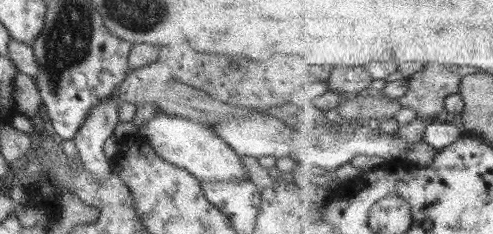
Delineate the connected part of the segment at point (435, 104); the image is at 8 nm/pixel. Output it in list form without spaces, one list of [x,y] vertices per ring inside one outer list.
[[[446,65],[441,70],[425,67],[407,78],[408,89],[398,100],[403,106],[417,111],[419,116],[429,120],[435,120],[435,117],[441,119],[446,113],[446,97],[460,93],[462,79],[474,73],[477,73],[477,69],[469,65]]]

